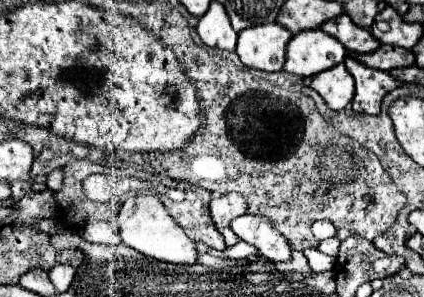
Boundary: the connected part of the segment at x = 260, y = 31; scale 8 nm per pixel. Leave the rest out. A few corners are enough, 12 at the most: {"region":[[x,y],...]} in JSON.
{"region":[[277,22],[239,32],[249,68],[279,72],[293,34]]}

